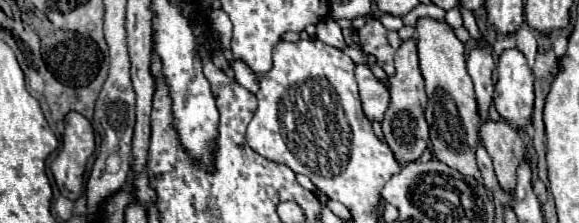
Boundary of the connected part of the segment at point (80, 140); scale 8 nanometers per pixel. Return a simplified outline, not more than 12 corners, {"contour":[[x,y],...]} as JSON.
{"contour":[[81,113],[65,115],[63,147],[51,173],[77,201],[95,133]]}

